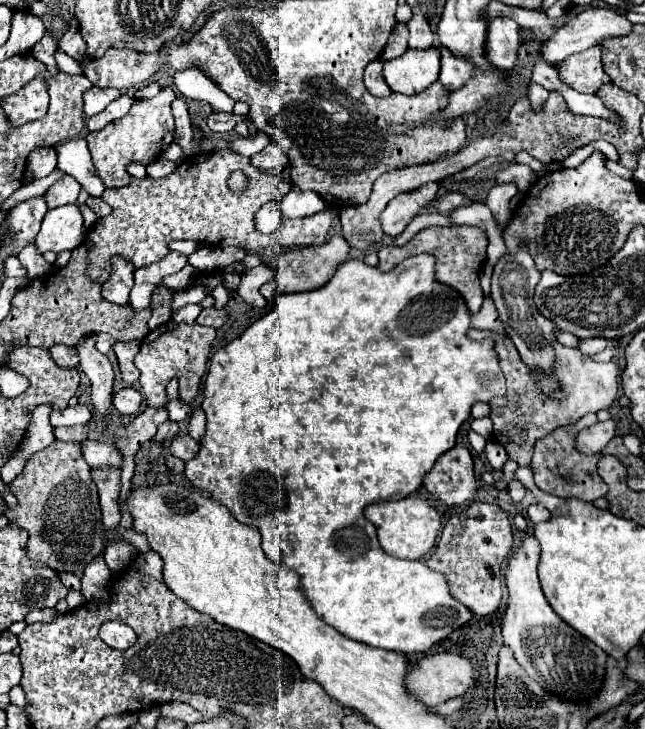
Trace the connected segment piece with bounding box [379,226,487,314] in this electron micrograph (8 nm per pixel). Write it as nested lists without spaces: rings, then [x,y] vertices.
[[[429,226],[429,228],[421,230],[419,234],[415,234],[415,238],[409,240],[401,248],[381,248],[379,250],[379,268],[387,272],[409,256],[421,254],[421,252],[431,252],[437,258],[439,282],[445,282],[445,284],[453,286],[455,290],[459,290],[463,294],[463,298],[467,300],[469,312],[475,314],[481,310],[483,300],[485,300],[483,290],[479,286],[479,270],[485,262],[485,248],[487,248],[487,238],[485,238],[485,232],[479,228],[473,228],[473,226],[443,226],[443,228]]]

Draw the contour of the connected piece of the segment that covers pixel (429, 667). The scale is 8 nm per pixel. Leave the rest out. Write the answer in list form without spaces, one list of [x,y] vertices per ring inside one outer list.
[[[433,654],[433,656],[425,656],[409,674],[409,690],[413,690],[413,694],[417,694],[417,698],[421,698],[427,706],[439,706],[451,698],[457,698],[461,694],[467,692],[467,688],[471,688],[475,682],[475,666],[469,662],[469,658],[459,656],[459,654]]]

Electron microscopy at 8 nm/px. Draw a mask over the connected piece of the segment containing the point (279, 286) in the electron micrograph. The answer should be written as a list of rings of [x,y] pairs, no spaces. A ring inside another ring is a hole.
[[[333,234],[325,244],[321,246],[307,246],[307,248],[297,248],[297,250],[289,250],[285,254],[281,254],[275,262],[275,278],[273,278],[273,286],[275,286],[275,294],[291,294],[291,292],[309,292],[309,290],[317,290],[323,284],[329,282],[329,278],[335,274],[337,266],[341,262],[347,260],[349,254],[349,244],[339,236]]]

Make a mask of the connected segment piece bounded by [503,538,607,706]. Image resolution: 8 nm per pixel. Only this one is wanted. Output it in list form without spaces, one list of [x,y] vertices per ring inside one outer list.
[[[525,538],[523,546],[513,552],[505,572],[509,602],[503,618],[503,642],[513,650],[515,660],[527,672],[527,676],[547,692],[577,706],[589,704],[599,696],[605,682],[607,654],[595,644],[591,650],[591,640],[585,640],[553,612],[539,584],[537,564],[539,544],[535,538]]]

